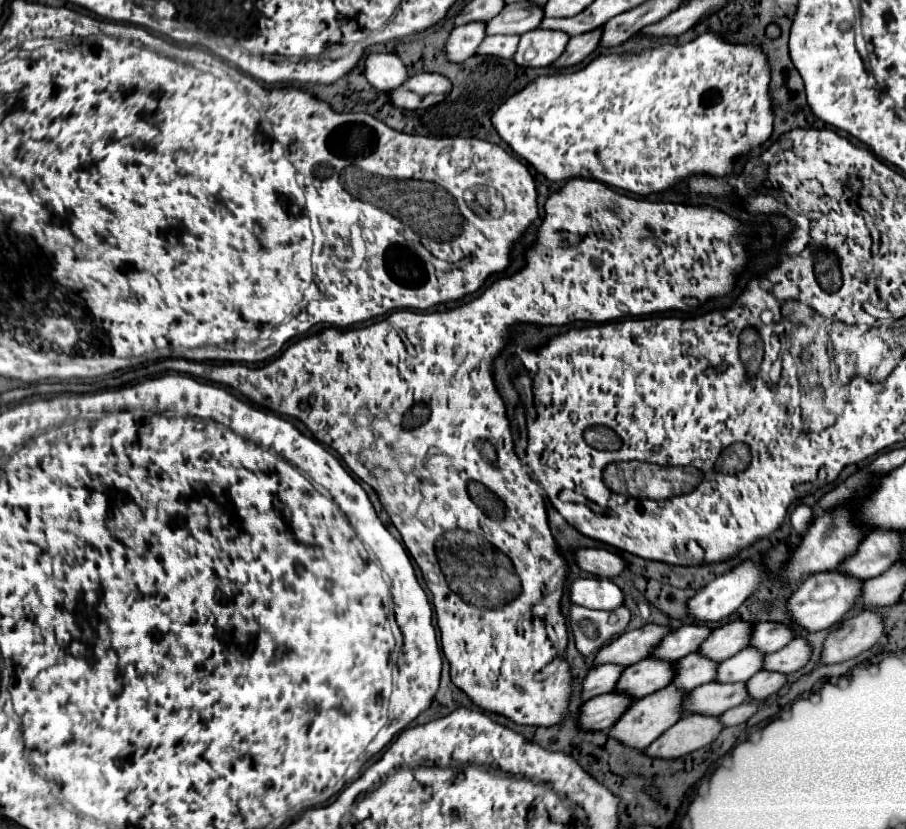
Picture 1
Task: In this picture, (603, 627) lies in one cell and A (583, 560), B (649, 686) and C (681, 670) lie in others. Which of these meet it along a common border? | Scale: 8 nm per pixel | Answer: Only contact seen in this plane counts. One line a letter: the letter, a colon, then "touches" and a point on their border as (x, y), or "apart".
A: apart
B: apart
C: apart

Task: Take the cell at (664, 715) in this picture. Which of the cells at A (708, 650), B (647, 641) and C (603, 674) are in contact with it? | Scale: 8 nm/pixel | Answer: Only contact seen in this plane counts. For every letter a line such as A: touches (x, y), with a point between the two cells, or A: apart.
A: apart
B: apart
C: apart

